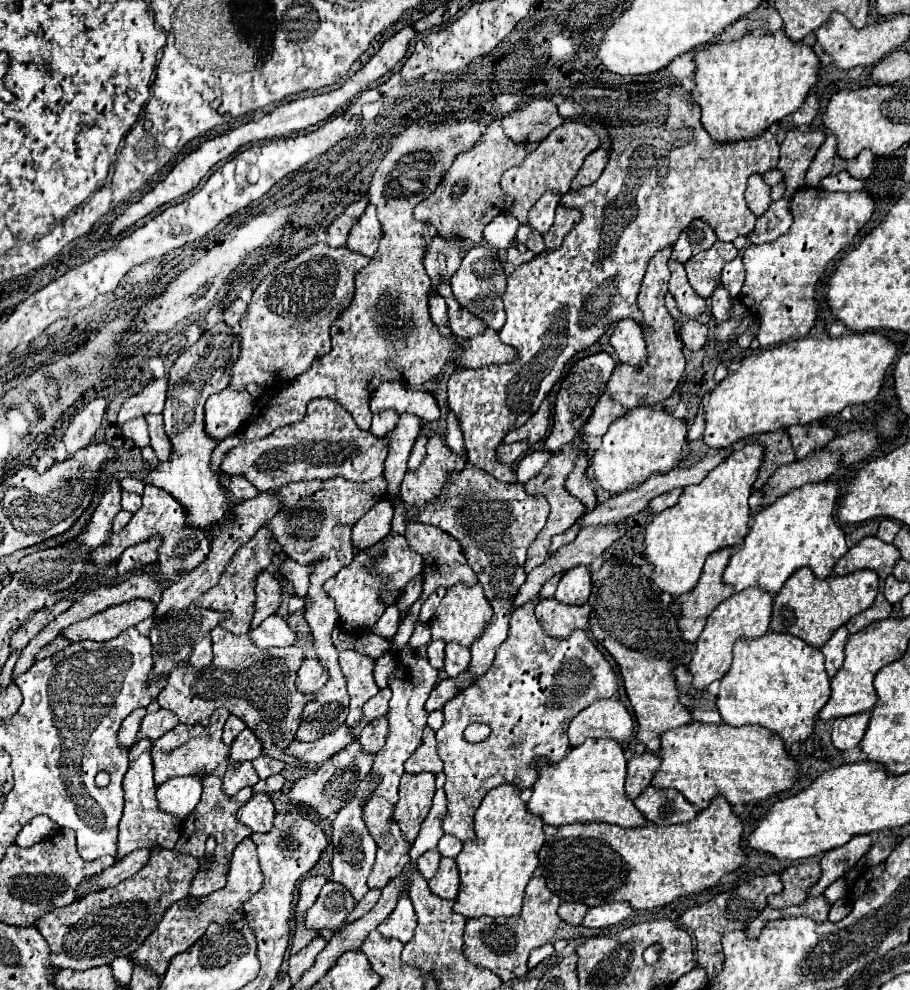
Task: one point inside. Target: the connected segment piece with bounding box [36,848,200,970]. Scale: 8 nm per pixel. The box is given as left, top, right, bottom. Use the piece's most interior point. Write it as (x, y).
(94, 930)

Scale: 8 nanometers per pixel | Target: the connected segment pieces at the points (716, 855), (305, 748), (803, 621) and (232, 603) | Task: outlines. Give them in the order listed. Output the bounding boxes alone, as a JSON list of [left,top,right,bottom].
[[538,796,746,910],[286,724,356,764],[770,568,878,648],[194,528,278,634]]

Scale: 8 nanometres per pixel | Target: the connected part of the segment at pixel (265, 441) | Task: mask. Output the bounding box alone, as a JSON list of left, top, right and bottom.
[222,398,388,492]

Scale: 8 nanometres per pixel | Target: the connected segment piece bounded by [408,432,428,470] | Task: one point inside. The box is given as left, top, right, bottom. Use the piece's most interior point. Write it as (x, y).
(418, 452)

